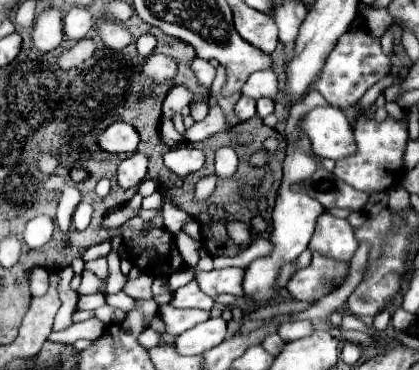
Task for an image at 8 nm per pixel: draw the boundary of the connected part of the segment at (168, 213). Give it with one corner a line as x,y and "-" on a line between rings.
160,187
160,195
162,195
162,201
164,201
164,213
162,213
164,215
164,227
172,235
176,235
184,227
184,223
190,215
186,215
186,211
182,211
178,205
168,201
168,189
166,187

